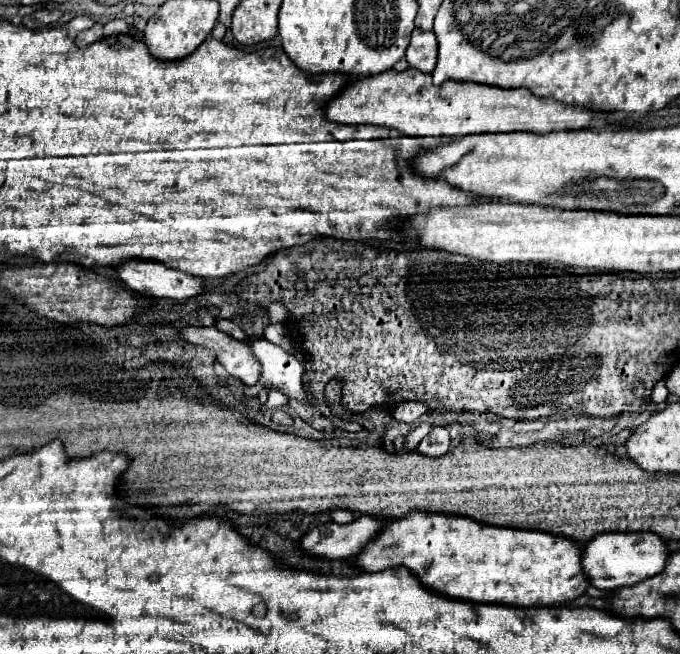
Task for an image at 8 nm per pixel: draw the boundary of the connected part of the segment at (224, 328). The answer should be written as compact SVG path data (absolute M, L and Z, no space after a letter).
M217 320L217 324L215 324L221 332L225 332L225 334L229 334L231 338L235 338L235 340L243 340L243 342L249 342L251 340L251 336L247 334L247 332L243 332L235 322L231 322L231 320Z

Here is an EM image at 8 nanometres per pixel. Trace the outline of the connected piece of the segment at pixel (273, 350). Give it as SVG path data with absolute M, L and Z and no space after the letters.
M253 340L249 344L251 352L259 360L263 374L261 380L255 384L257 388L273 386L281 390L287 398L307 402L307 390L303 386L303 372L305 366L295 356L287 354L283 348L267 342L267 340Z

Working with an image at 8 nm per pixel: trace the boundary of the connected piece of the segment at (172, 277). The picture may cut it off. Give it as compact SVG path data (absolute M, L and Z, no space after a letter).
M127 262L115 272L125 286L145 296L189 300L205 290L203 278L171 270L159 262Z

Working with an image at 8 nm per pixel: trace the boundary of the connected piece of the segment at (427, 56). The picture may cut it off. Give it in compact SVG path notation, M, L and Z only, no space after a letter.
M415 28L405 56L407 56L407 62L411 68L417 68L421 72L433 72L433 68L437 64L437 38L435 38L435 34Z

